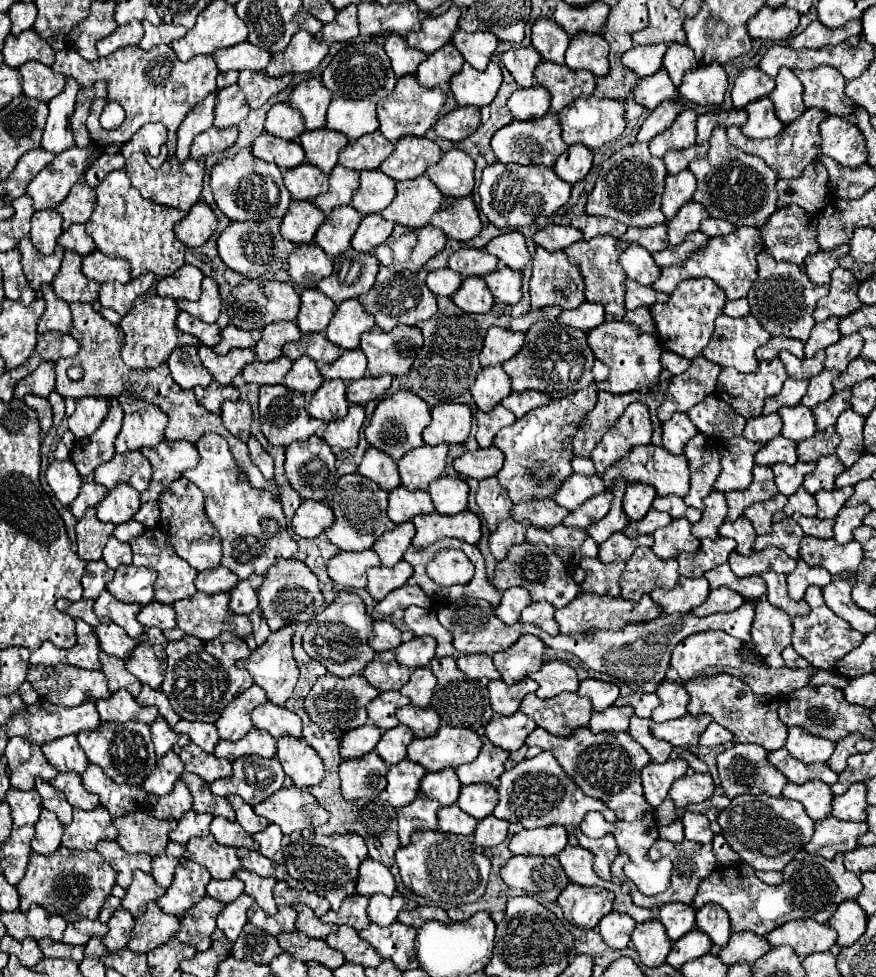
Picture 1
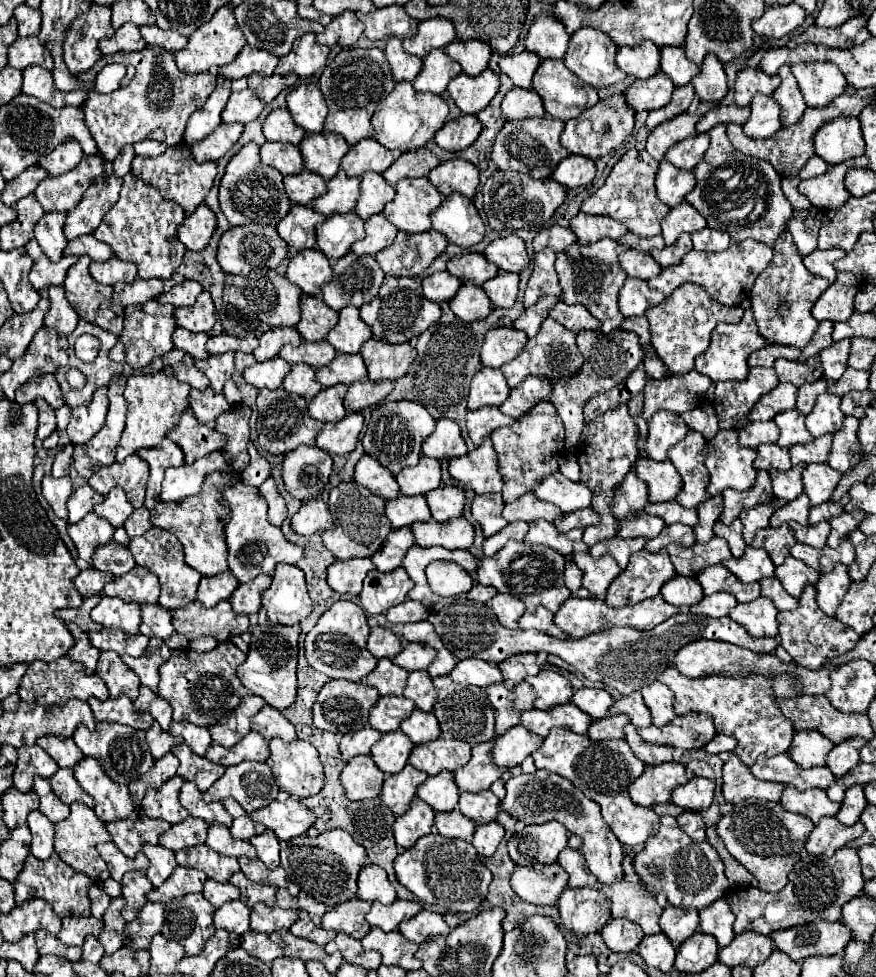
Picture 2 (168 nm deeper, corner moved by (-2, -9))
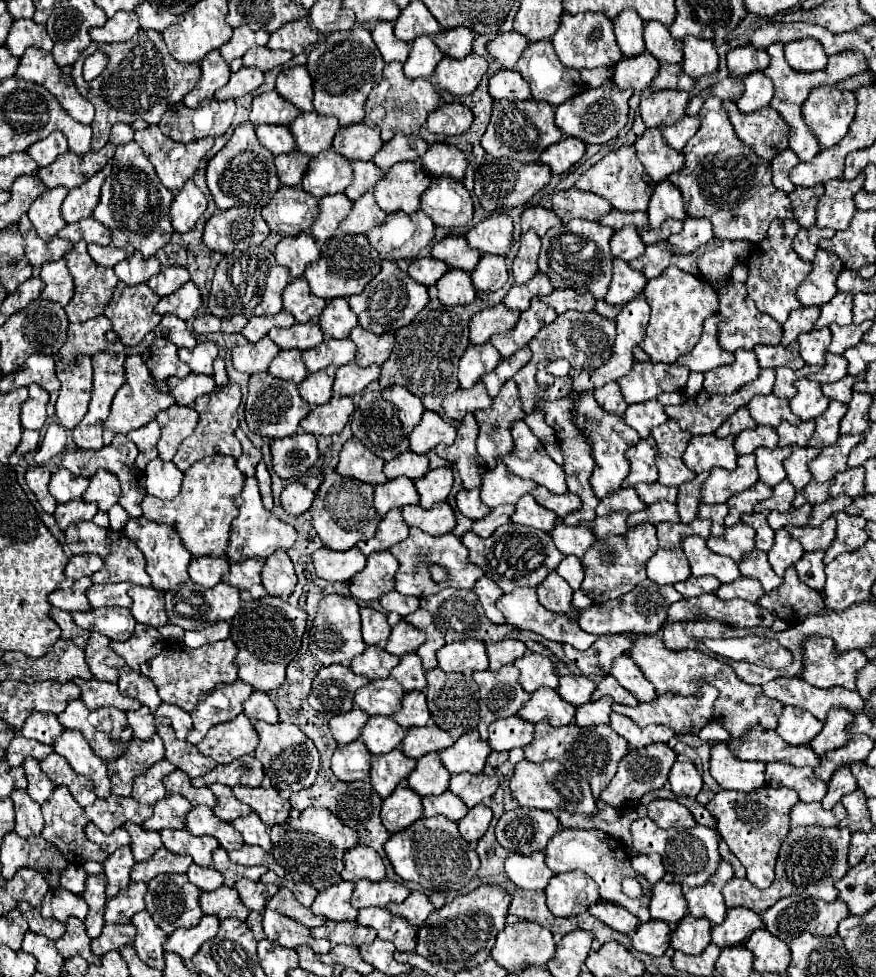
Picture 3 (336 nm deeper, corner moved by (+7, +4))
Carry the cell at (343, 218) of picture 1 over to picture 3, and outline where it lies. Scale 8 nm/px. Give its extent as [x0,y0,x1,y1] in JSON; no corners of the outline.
[311,193,353,241]

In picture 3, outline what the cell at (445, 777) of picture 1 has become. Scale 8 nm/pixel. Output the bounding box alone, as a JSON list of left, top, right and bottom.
[407,753,449,797]

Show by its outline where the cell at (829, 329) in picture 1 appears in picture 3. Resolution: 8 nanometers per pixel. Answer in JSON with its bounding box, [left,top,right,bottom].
[781,307,819,345]

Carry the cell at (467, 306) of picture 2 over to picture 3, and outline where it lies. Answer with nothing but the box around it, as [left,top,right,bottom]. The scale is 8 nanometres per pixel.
[437,269,477,305]

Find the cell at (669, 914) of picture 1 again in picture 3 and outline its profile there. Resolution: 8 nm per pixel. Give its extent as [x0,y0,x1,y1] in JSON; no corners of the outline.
[649,881,687,927]

